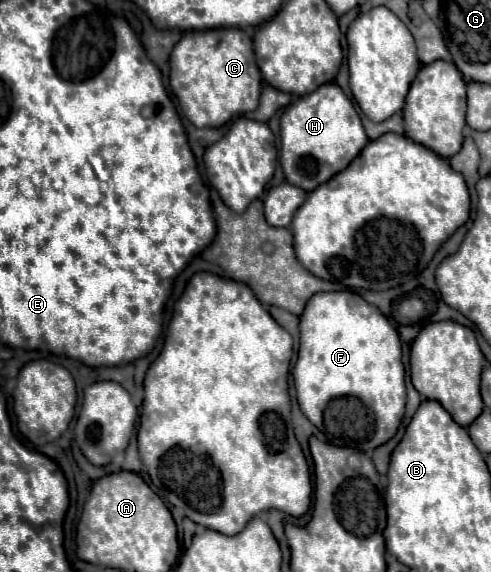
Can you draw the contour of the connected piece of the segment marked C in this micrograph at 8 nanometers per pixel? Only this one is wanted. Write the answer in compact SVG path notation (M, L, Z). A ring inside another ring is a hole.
M241 28L185 32L171 52L169 84L185 116L199 128L221 128L231 118L257 108L263 80L255 64L253 42Z

